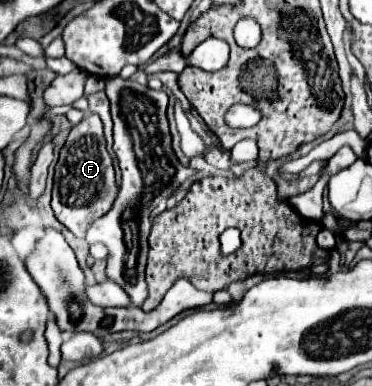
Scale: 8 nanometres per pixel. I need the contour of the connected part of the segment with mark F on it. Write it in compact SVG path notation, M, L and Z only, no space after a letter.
M87 113L83 121L71 129L55 167L51 207L55 211L55 217L79 239L85 237L95 219L109 213L109 207L113 207L113 199L117 199L113 159L105 145L107 143L103 137L103 123L99 115Z

